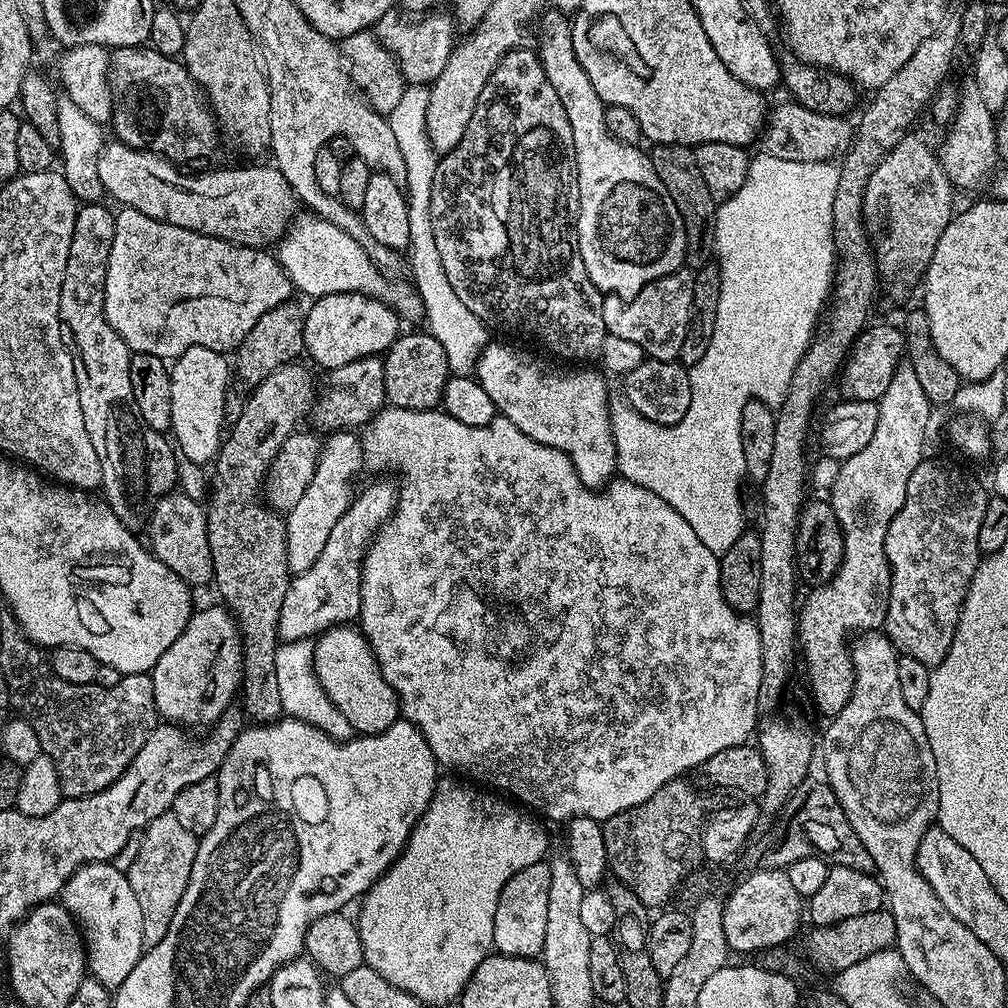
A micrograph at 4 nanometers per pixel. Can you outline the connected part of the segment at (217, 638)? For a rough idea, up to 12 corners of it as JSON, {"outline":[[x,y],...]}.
{"outline":[[193,611],[152,668],[156,711],[207,729],[237,699],[240,626]]}

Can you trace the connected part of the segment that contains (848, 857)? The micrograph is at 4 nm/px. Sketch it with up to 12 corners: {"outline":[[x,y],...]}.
{"outline":[[807,778],[779,809],[765,868],[819,858],[872,872],[834,790]]}

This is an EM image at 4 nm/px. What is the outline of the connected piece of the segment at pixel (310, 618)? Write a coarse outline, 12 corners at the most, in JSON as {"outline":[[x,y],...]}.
{"outline":[[395,483],[355,493],[310,570],[288,581],[278,636],[308,642],[360,614],[360,565]]}

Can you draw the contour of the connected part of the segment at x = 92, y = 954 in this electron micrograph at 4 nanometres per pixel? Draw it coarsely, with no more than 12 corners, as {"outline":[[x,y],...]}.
{"outline":[[112,862],[83,864],[64,909],[86,972],[118,989],[146,949],[142,910]]}

